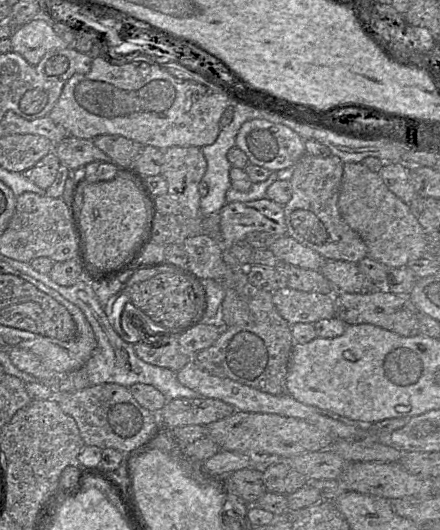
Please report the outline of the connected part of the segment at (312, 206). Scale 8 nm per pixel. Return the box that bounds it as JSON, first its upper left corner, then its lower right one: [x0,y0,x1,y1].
[283,154,367,264]

